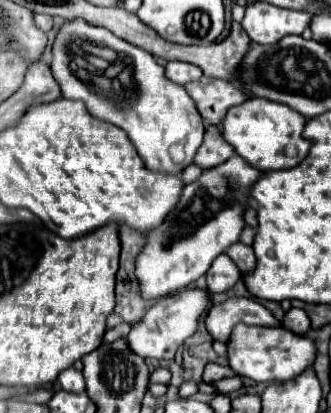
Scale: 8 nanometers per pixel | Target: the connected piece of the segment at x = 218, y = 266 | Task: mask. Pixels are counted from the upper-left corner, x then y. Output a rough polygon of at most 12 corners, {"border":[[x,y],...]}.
{"border":[[222,253],[206,273],[206,289],[228,291],[240,269]]}

